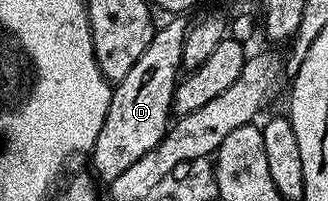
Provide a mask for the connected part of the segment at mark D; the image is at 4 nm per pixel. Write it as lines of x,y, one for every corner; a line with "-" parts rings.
176,16
173,18
176,19
166,23
163,27
161,25
155,31
148,48
145,49
143,56
140,56
135,67
124,76
124,80
115,83
111,91
108,116
105,117
100,135
97,136
94,148
90,152
92,166
97,176
103,180
103,183
109,184
117,176
120,176
121,172
124,172
129,165
140,160
140,157
144,156
145,152
150,152
169,130
175,88
180,80
180,73
183,67
184,40
188,31
188,22
182,19
185,17

